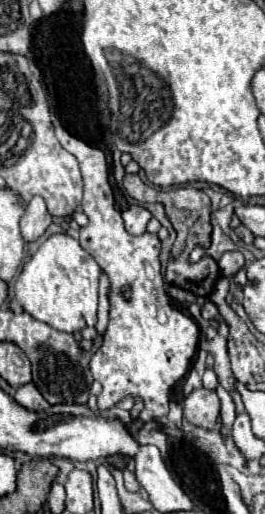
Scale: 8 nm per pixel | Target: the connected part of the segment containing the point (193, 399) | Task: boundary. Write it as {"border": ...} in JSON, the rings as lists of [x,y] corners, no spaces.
{"border":[[[194,390],[184,400],[184,418],[202,428],[214,428],[216,418],[220,414],[220,398],[214,390]]]}

